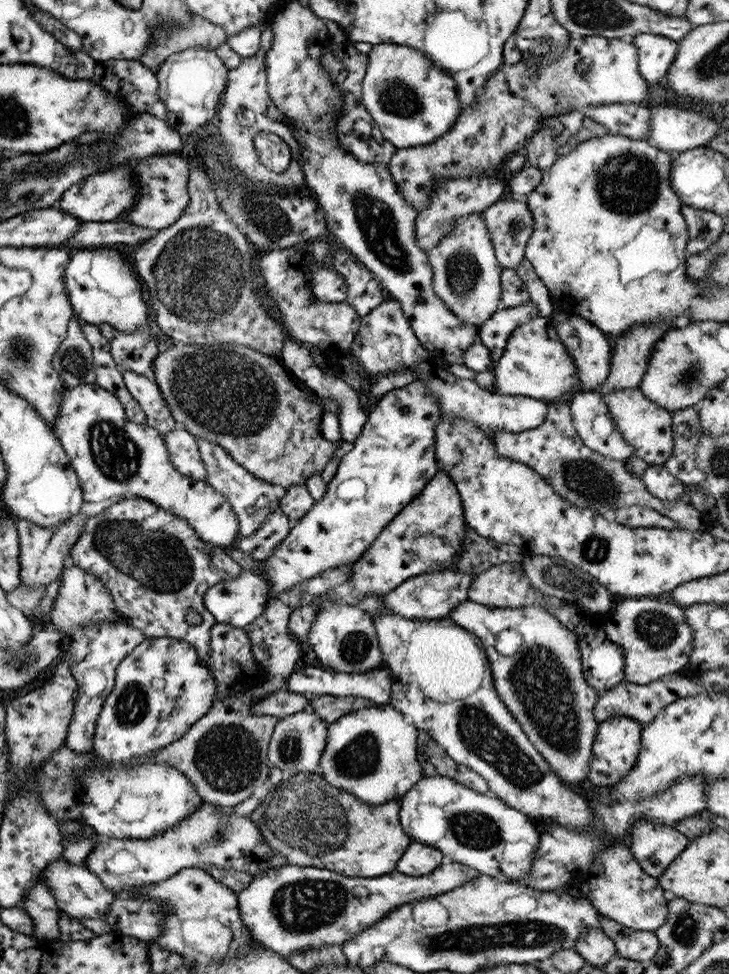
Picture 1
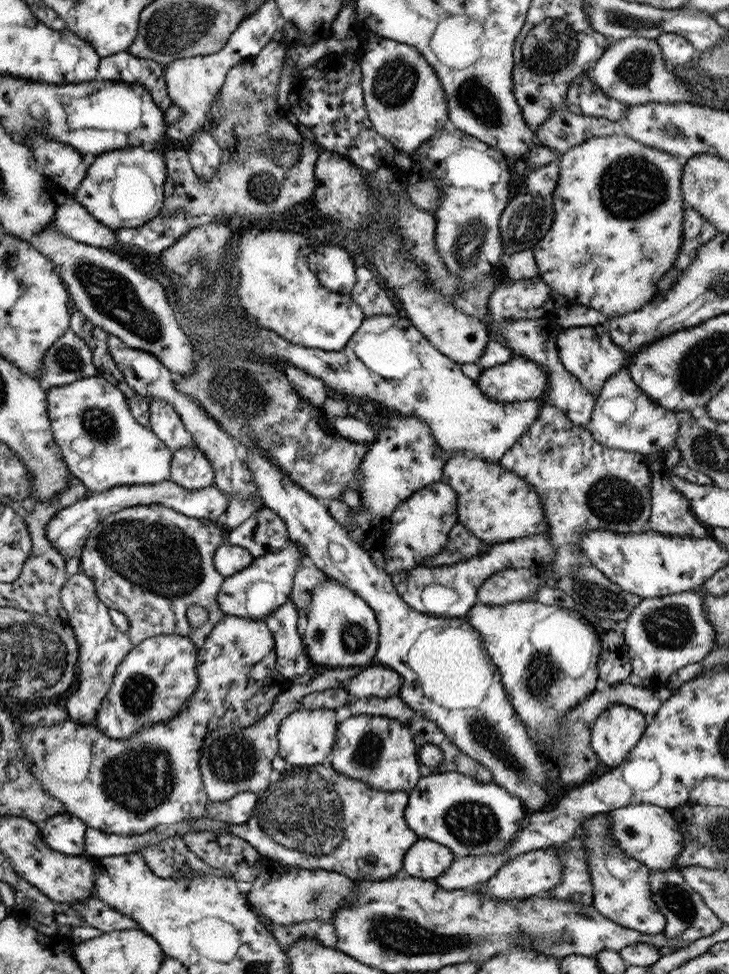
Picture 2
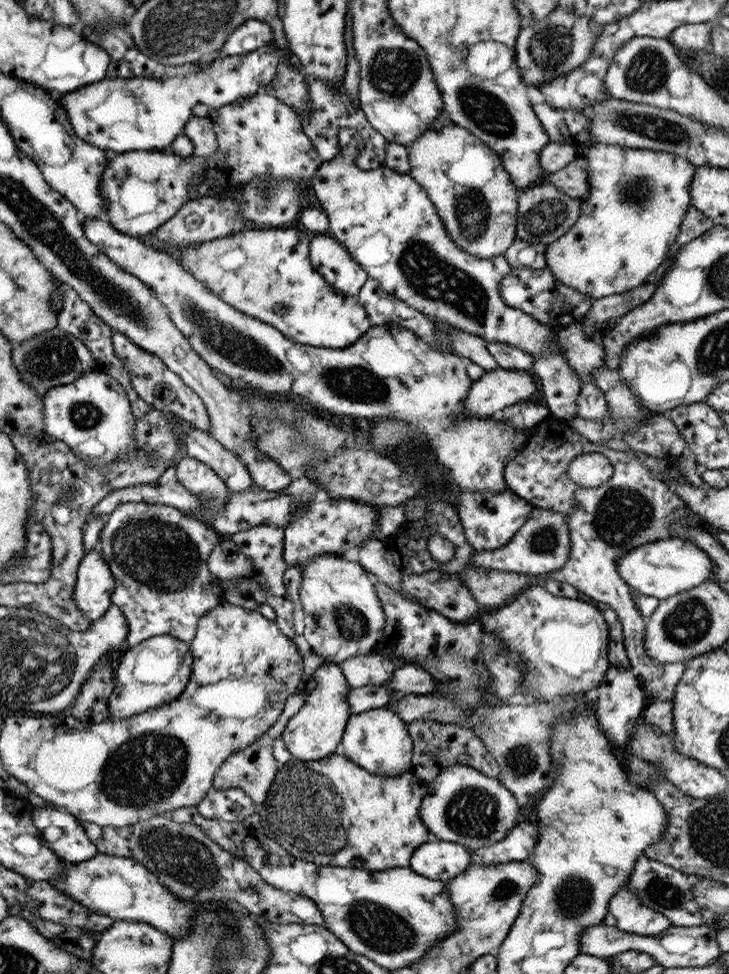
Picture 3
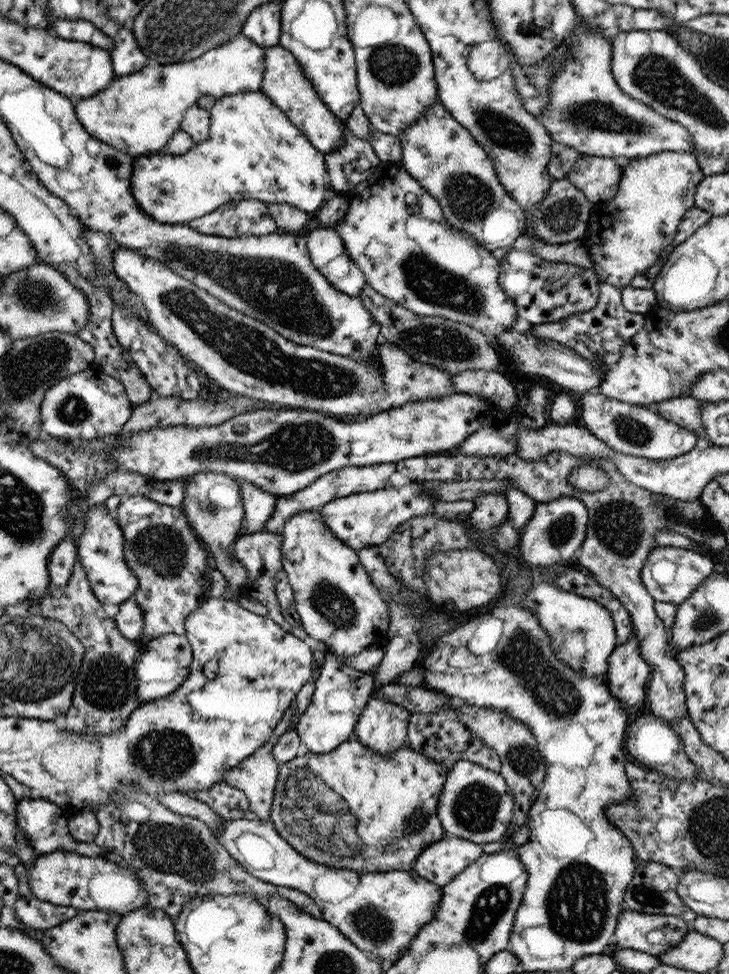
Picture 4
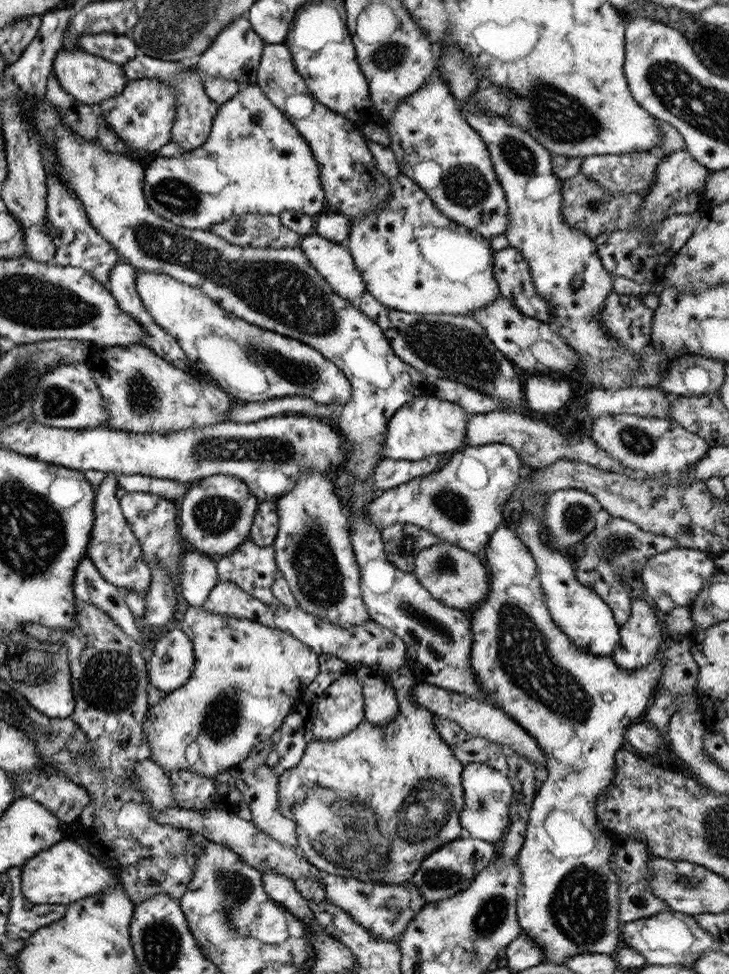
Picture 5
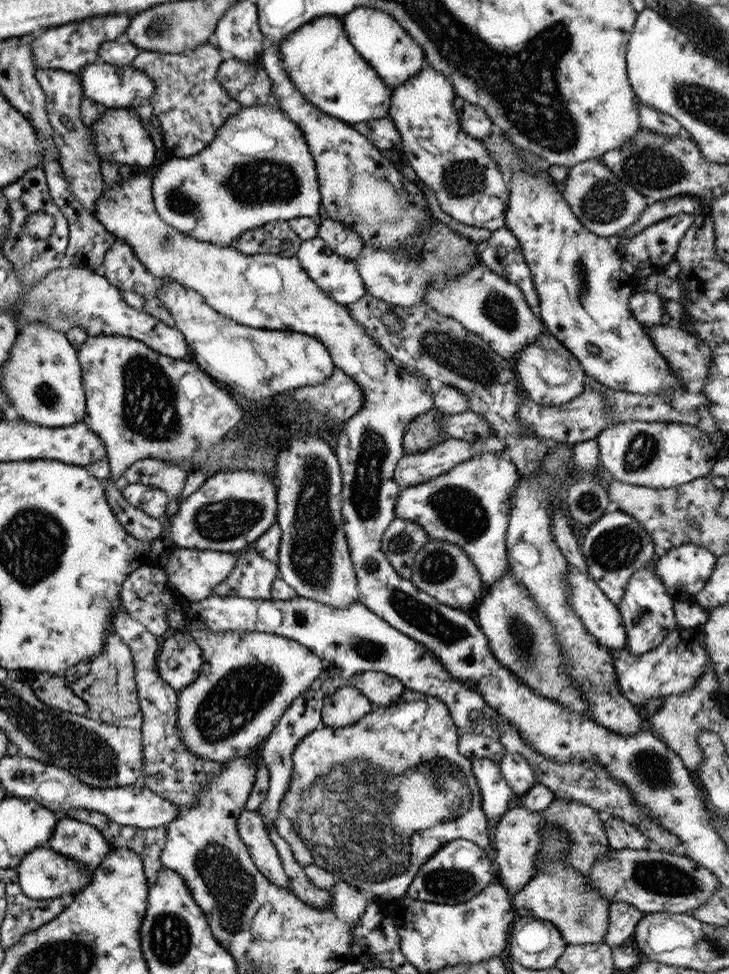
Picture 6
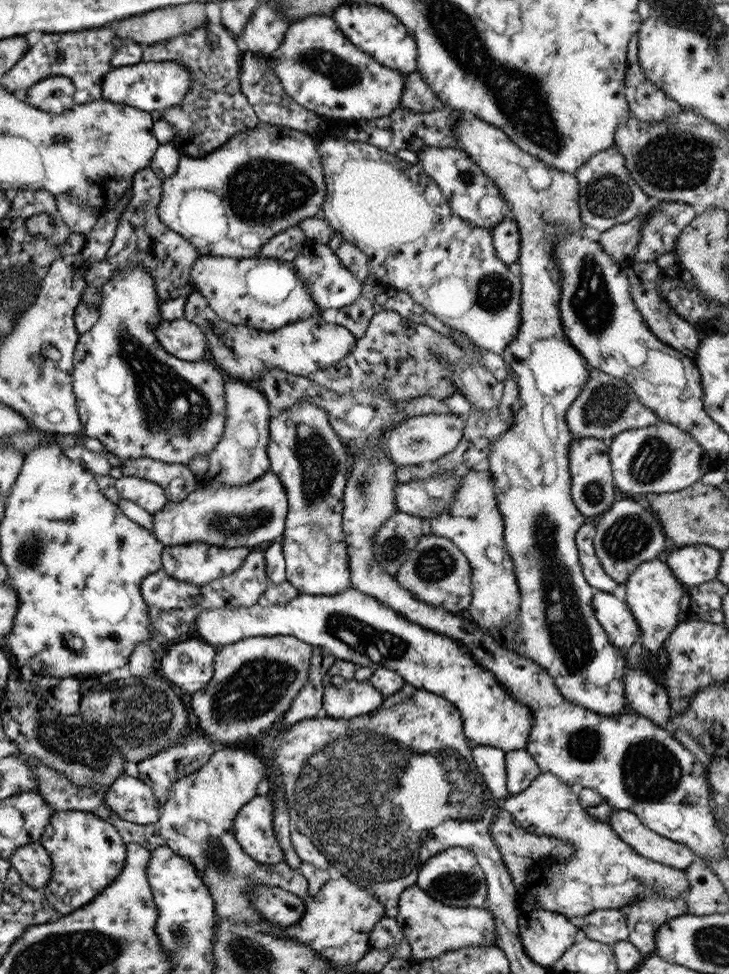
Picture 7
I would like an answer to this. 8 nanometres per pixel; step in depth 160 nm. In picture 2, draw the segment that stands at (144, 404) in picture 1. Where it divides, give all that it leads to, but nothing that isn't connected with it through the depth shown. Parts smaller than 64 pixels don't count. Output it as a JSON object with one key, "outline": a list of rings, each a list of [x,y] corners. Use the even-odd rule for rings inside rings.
{"outline":[[[155,397],[148,402],[147,427],[167,445],[171,452],[181,447],[197,449],[175,409],[163,399]]]}

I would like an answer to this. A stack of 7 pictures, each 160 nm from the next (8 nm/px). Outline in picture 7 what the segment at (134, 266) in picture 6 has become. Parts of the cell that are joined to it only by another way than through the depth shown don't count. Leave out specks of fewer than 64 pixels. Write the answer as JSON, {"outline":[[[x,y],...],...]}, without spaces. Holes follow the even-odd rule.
{"outline":[[[149,168],[134,172],[130,186],[131,196],[118,218],[115,235],[104,258],[113,269],[142,266],[153,279],[156,297],[160,302],[183,298],[197,292],[191,281],[191,265],[197,258],[196,250],[182,236],[169,231],[157,217],[156,206],[160,199],[162,180]]]}

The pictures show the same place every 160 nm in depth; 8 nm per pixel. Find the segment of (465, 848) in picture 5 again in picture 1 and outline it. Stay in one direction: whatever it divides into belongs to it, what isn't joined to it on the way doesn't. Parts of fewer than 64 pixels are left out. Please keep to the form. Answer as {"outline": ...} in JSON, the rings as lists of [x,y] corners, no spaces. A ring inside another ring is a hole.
{"outline":[[[411,842],[395,863],[395,871],[405,876],[425,876],[446,861],[436,848]]]}

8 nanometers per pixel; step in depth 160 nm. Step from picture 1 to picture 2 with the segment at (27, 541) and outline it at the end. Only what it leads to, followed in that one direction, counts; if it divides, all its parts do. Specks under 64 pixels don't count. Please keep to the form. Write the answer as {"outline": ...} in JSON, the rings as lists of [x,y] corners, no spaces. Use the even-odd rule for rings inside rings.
{"outline":[[[164,480],[159,484],[141,484],[131,486],[113,486],[113,489],[92,494],[85,499],[76,500],[69,506],[61,508],[44,524],[44,535],[50,545],[61,555],[65,561],[77,556],[80,548],[85,544],[91,529],[109,513],[117,512],[122,508],[133,505],[148,505],[159,503],[171,510],[180,512],[188,517],[209,519],[213,524],[223,519],[226,509],[225,495],[217,491],[217,486],[211,484],[209,488],[189,491],[174,482]]]}

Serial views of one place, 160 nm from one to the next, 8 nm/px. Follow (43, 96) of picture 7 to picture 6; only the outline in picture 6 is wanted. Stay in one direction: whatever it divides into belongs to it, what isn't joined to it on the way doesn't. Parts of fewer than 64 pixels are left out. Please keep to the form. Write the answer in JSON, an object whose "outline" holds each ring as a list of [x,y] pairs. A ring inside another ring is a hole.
{"outline":[[[37,69],[34,71],[34,77],[45,95],[45,110],[53,132],[54,148],[60,156],[58,163],[68,180],[70,191],[75,195],[74,199],[77,199],[85,209],[87,216],[95,217],[94,200],[100,195],[103,182],[94,151],[93,135],[89,126],[80,119],[82,90],[78,85],[79,81],[73,73],[55,69]]]}

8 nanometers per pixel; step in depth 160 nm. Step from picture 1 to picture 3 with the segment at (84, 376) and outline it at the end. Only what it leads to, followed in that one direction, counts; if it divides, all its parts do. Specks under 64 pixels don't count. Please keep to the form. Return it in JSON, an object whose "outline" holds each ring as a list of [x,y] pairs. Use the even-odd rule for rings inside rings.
{"outline":[[[57,326],[21,342],[11,352],[11,361],[15,365],[23,382],[34,388],[41,397],[49,388],[69,384],[76,378],[92,370],[93,358],[80,340]]]}

